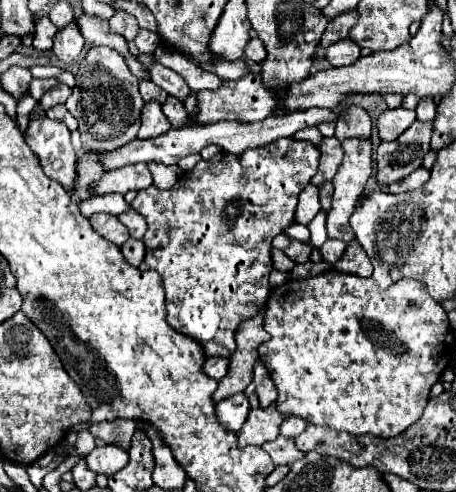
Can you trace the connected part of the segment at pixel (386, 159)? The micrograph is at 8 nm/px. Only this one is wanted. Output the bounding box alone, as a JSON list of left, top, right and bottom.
[376,122,432,188]

